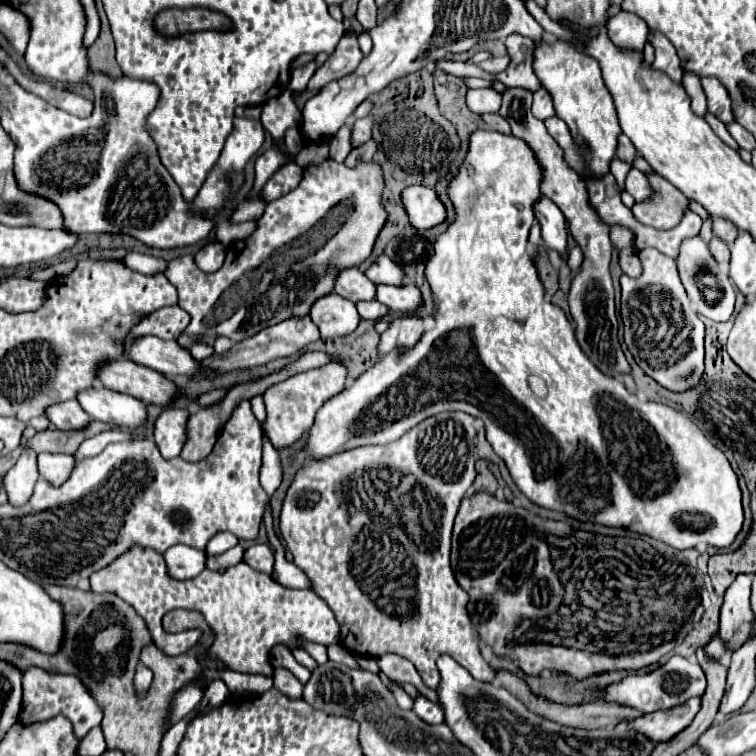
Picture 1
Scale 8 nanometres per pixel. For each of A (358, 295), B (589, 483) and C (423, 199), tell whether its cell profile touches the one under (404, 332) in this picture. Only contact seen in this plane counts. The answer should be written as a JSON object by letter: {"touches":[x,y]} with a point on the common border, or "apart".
{"A":"apart","B":{"touches":[414,345]},"C":"apart"}

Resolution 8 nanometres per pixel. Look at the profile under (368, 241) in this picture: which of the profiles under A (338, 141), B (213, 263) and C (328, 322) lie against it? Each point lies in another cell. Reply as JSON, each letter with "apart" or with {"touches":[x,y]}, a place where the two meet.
{"A":{"touches":[336,161]},"B":{"touches":[214,271]},"C":{"touches":[319,300]}}

